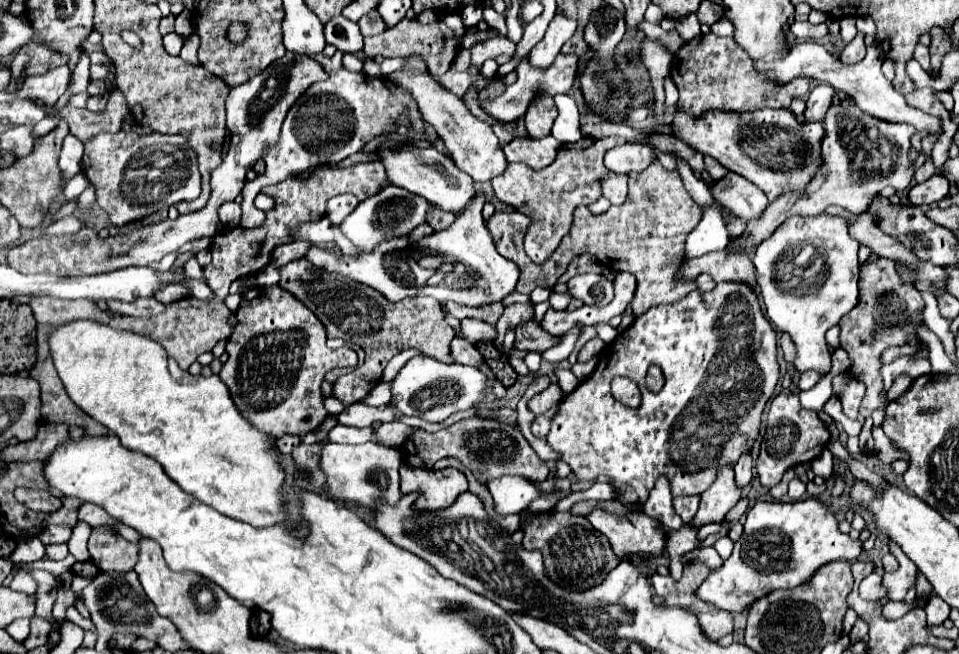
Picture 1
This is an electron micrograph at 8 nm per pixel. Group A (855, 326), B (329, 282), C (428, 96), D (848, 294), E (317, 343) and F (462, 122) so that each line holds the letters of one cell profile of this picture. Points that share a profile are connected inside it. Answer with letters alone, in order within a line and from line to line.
A
B
C F
D
E

